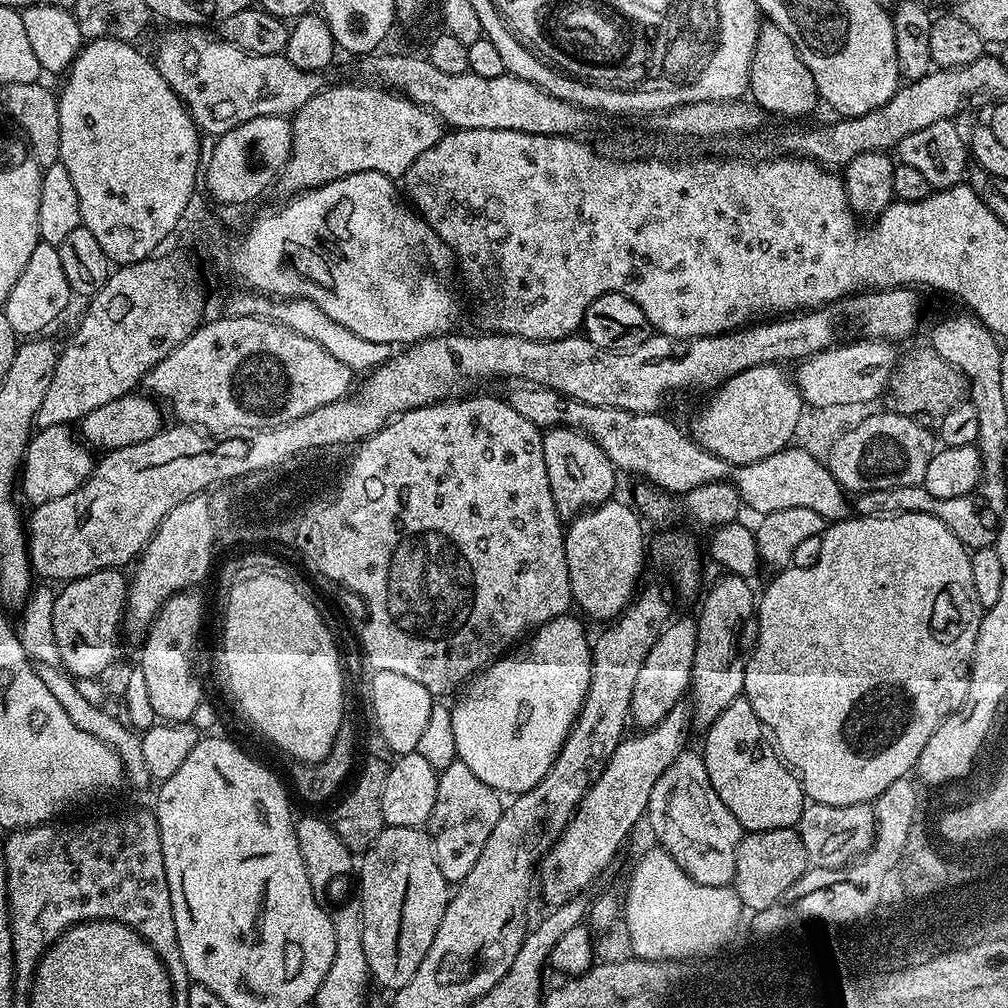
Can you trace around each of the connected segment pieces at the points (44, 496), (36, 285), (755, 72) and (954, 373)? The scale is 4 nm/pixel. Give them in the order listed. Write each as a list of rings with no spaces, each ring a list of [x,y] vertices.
[[[59,424],[39,429],[29,440],[28,448],[24,451],[24,463],[18,473],[19,491],[24,491],[29,505],[35,506],[78,490],[92,475],[94,456],[91,454],[93,455],[89,445],[81,442],[69,425]]]
[[[43,242],[34,246],[34,254],[26,261],[18,282],[14,282],[14,290],[2,302],[2,315],[15,330],[17,337],[36,338],[44,332],[64,311],[68,303],[74,300],[70,290],[70,282],[66,282],[66,273],[62,271],[60,249],[54,244]]]
[[[771,22],[761,23],[748,75],[748,92],[756,107],[776,116],[804,116],[818,105],[814,80],[794,50],[790,38]]]
[[[912,352],[897,363],[886,393],[887,400],[887,407],[903,416],[941,418],[966,400],[966,381],[959,368],[946,362],[937,352]]]

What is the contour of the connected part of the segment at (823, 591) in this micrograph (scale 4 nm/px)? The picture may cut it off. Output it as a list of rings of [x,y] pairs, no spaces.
[[[911,512],[910,514],[898,514],[897,516],[856,516],[855,518],[845,518],[829,523],[825,527],[822,535],[819,537],[820,553],[816,556],[813,564],[808,564],[805,568],[796,568],[797,566],[789,566],[783,570],[777,571],[776,576],[768,584],[764,596],[758,600],[758,620],[760,616],[760,629],[756,632],[756,649],[752,653],[747,653],[746,663],[744,666],[744,691],[743,699],[750,702],[750,706],[754,706],[754,714],[758,714],[761,724],[770,733],[771,739],[774,741],[774,747],[780,753],[780,759],[796,773],[800,787],[804,789],[804,795],[811,803],[825,804],[826,806],[850,806],[851,804],[867,804],[874,802],[879,798],[886,786],[890,786],[893,782],[905,779],[915,769],[918,758],[922,754],[922,750],[926,750],[926,742],[930,742],[930,734],[934,734],[934,730],[938,730],[938,726],[947,718],[950,713],[959,708],[961,702],[966,698],[966,690],[970,686],[970,670],[972,669],[972,655],[974,654],[974,646],[978,638],[978,626],[980,625],[980,617],[982,609],[978,602],[978,594],[974,594],[974,578],[970,575],[970,552],[965,548],[963,542],[959,540],[952,531],[944,525],[938,518],[934,518],[930,514],[918,514]]]

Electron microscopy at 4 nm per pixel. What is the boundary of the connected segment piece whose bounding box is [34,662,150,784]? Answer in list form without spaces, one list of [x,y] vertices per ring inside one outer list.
[[[35,662],[34,667],[38,678],[42,678],[46,690],[50,690],[50,694],[54,694],[54,699],[61,704],[62,710],[66,710],[70,722],[74,722],[74,726],[78,726],[78,730],[86,730],[86,734],[94,734],[94,738],[98,738],[98,742],[114,749],[124,767],[125,777],[129,781],[133,780],[136,784],[149,783],[150,777],[146,768],[146,758],[142,758],[140,736],[119,715],[117,715],[118,717],[111,716],[103,709],[104,707],[92,704],[86,698],[82,698],[79,685],[57,665]]]

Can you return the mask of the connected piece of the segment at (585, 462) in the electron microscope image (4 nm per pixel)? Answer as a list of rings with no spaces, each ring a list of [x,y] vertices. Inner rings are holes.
[[[550,428],[543,433],[542,454],[546,458],[546,474],[550,478],[550,494],[554,498],[556,513],[561,518],[575,518],[581,512],[587,512],[590,508],[596,508],[599,504],[613,499],[616,488],[617,469],[612,467],[610,458],[602,454],[598,442],[594,442],[584,432],[577,428]]]

